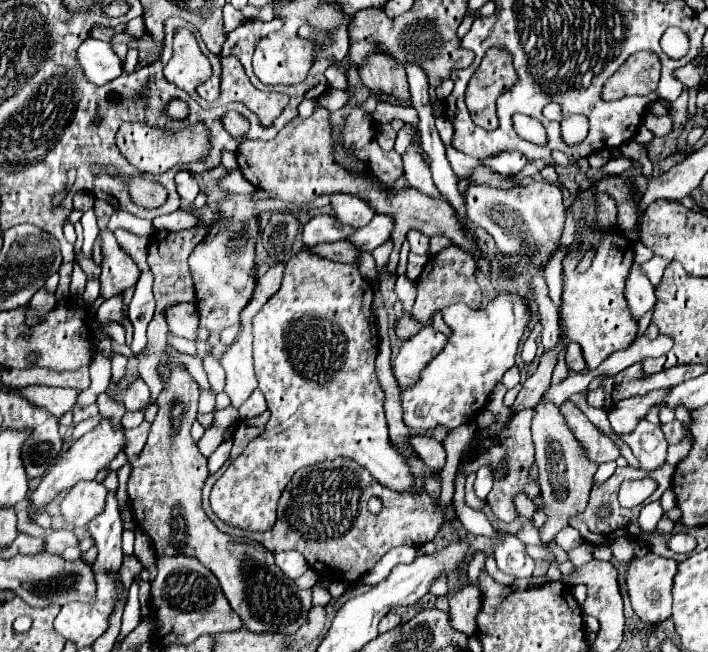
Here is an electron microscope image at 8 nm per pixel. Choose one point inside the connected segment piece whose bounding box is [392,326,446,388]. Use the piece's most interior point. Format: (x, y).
(414, 354)

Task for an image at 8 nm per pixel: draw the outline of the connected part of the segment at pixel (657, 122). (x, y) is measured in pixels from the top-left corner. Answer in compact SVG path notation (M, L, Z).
M646 112L642 118L642 126L646 126L654 136L666 136L672 130L672 118L666 116L654 116L652 112Z

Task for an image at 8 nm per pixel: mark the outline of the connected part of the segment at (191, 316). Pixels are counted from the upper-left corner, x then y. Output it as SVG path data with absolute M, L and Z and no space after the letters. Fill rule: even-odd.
M178 304L166 312L168 328L174 336L198 340L198 310L196 304Z

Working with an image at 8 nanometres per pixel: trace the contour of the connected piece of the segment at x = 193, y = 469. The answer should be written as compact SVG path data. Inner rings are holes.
M170 358L162 360L158 364L166 366L170 370L168 380L164 380L164 388L154 400L158 406L158 416L150 426L148 442L144 450L140 452L138 458L130 462L130 478L128 478L128 496L130 496L130 506L132 514L136 508L136 522L140 520L140 528L152 538L156 554L158 556L174 556L178 552L186 556L196 556L206 568L212 570L212 574L220 580L220 586L224 588L224 596L230 602L232 610L240 616L240 620L248 626L250 632L276 632L278 628L300 628L306 622L308 610L310 610L310 590L300 590L294 580L290 580L276 564L274 564L274 554L266 552L262 544L246 540L246 538L234 538L224 532L220 532L214 522L206 516L202 510L202 486L208 478L208 460L198 452L196 442L190 436L190 428L196 420L196 410L198 410L198 394L200 388L194 382L194 378L188 374L188 370Z

